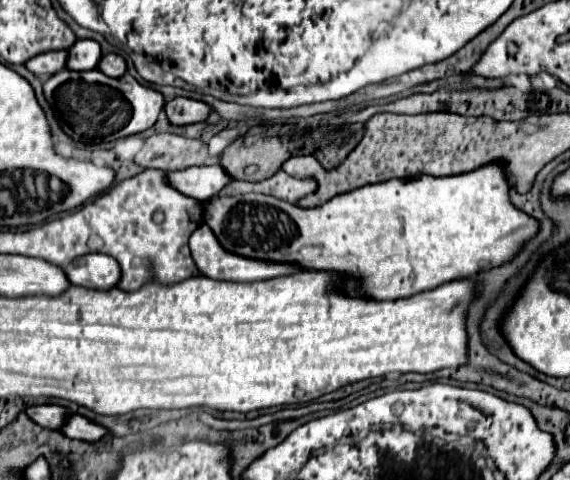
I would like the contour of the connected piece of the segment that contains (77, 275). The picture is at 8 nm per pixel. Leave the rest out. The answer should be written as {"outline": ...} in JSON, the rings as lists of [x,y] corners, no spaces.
{"outline":[[[83,255],[81,259],[73,261],[69,267],[65,267],[65,273],[69,279],[73,279],[73,285],[81,285],[87,289],[113,289],[121,281],[121,267],[111,255]]]}

